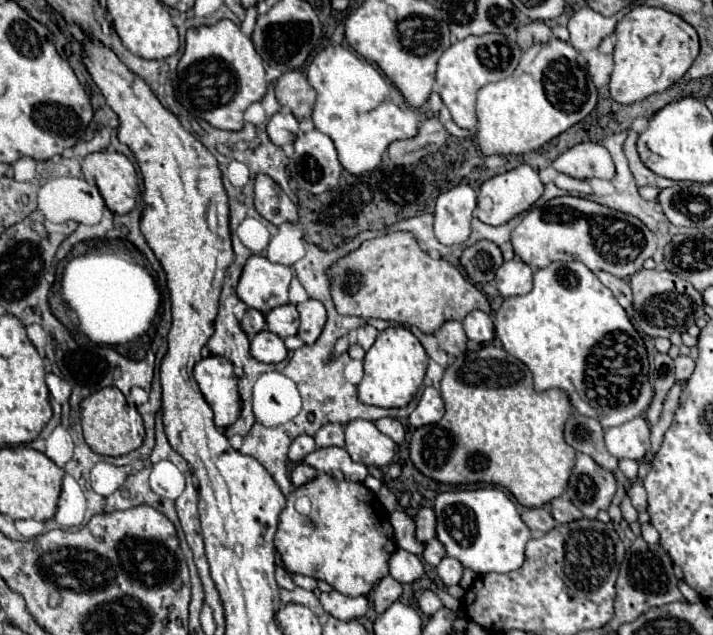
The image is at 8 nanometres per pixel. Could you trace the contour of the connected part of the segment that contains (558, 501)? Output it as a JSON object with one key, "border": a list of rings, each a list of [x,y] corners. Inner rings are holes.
{"border":[[[560,496],[560,498],[554,498],[550,502],[550,512],[554,516],[556,522],[570,522],[570,520],[580,520],[582,518],[582,512],[578,512],[578,508],[566,498],[566,496]]]}

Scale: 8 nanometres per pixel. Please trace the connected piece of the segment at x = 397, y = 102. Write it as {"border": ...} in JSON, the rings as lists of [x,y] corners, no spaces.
{"border":[[[328,46],[316,54],[306,76],[310,86],[316,90],[312,122],[316,130],[334,142],[338,160],[350,174],[358,176],[378,168],[382,154],[392,142],[416,136],[418,116],[406,104],[400,90],[370,62],[344,46]]]}

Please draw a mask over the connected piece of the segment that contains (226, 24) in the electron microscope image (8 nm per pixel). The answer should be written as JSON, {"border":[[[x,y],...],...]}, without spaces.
{"border":[[[220,20],[220,22],[214,24],[214,26],[190,28],[190,30],[186,32],[184,54],[182,54],[180,62],[178,62],[178,80],[180,80],[180,84],[176,84],[176,88],[174,88],[174,92],[176,92],[176,100],[178,100],[178,102],[180,102],[180,104],[182,104],[192,116],[206,120],[208,124],[212,124],[214,128],[220,128],[220,130],[242,130],[242,126],[244,126],[244,110],[246,110],[252,102],[262,100],[262,96],[266,94],[266,78],[264,78],[264,64],[262,64],[262,58],[254,52],[254,44],[252,44],[252,40],[250,40],[248,36],[244,36],[244,34],[240,32],[240,28],[238,28],[234,22],[230,22],[230,20]]]}

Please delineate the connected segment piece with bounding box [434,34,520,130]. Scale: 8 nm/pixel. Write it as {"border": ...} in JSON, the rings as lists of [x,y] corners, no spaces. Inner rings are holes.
{"border":[[[484,34],[484,36],[468,36],[452,44],[438,60],[436,70],[436,86],[434,90],[440,94],[442,102],[452,114],[452,120],[466,130],[476,126],[476,92],[490,82],[498,82],[508,78],[520,60],[520,48],[516,42],[508,40],[502,34]]]}

